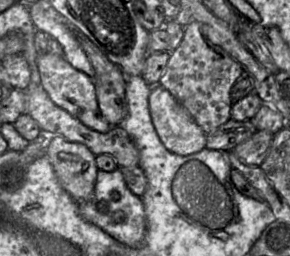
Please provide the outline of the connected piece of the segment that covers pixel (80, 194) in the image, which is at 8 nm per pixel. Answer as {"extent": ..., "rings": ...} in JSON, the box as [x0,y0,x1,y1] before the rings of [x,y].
{"extent":[47,135,98,203],"rings":[[[48,135],[47,156],[53,166],[53,170],[62,188],[78,203],[93,198],[94,187],[98,168],[95,162],[95,155],[84,145],[77,142],[70,142],[60,135]]]}

